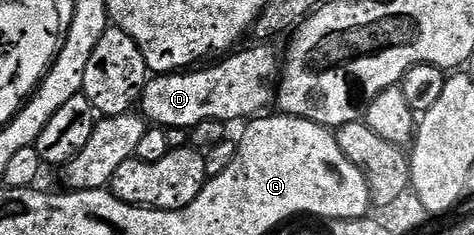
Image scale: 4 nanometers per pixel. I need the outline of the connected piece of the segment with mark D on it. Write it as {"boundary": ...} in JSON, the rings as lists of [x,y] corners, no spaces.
{"boundary":[[[253,45],[257,46],[251,47],[250,50],[238,49],[222,57],[220,59],[222,62],[218,66],[209,66],[206,70],[193,68],[188,72],[150,77],[145,84],[145,91],[141,93],[140,113],[150,123],[161,128],[170,126],[192,128],[201,121],[232,124],[236,118],[249,120],[260,115],[264,111],[261,109],[268,102],[270,105],[275,98],[275,87],[279,82],[279,54],[269,47],[272,45]]]}

